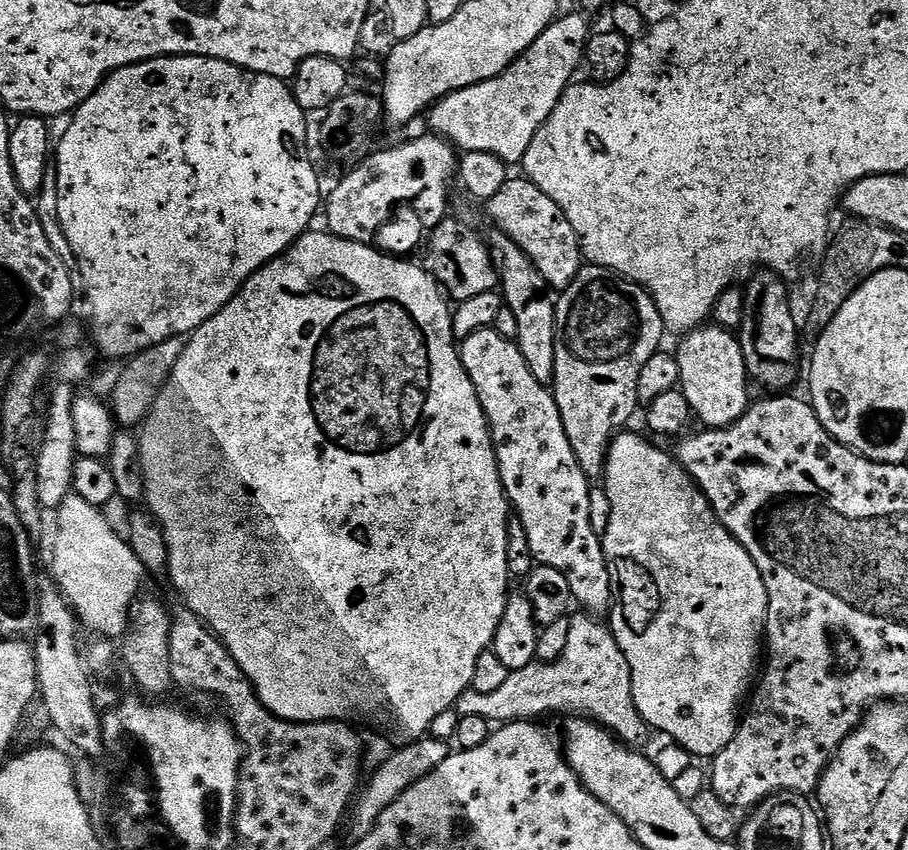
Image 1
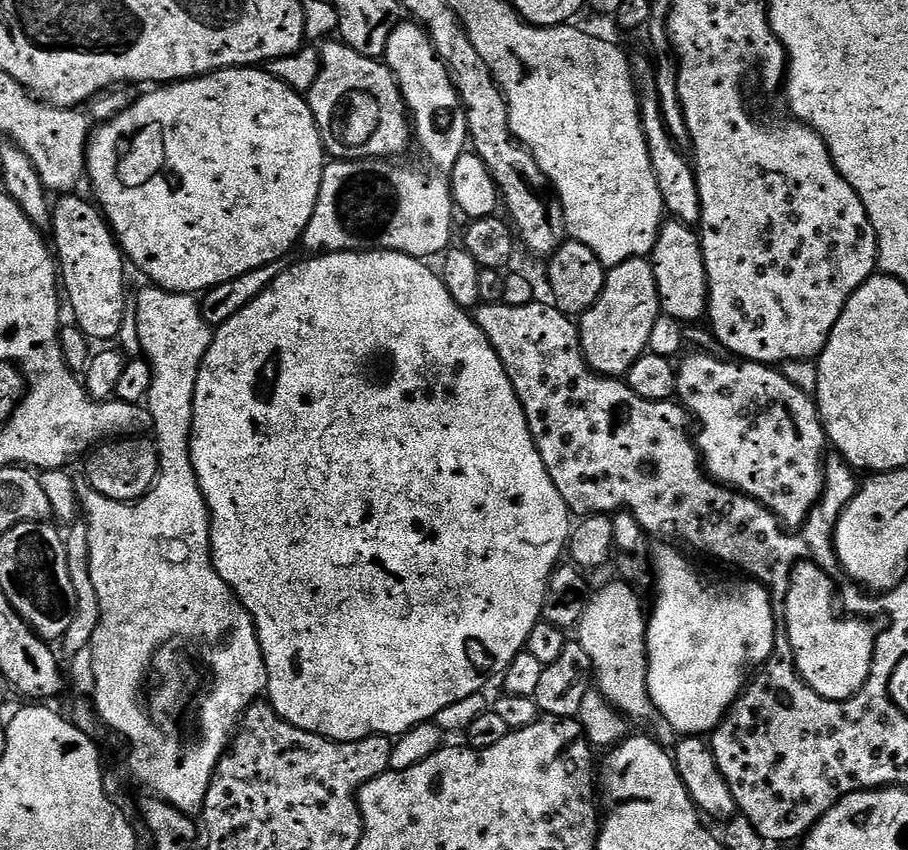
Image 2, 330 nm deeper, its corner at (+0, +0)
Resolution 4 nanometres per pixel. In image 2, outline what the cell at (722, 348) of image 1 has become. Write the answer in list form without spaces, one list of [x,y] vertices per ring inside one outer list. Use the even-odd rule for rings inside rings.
[[[671,218],[665,219],[660,225],[650,263],[663,315],[681,322],[703,321],[708,311],[708,275],[697,229]]]

